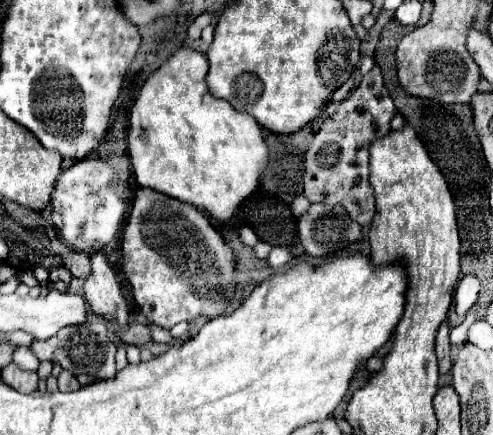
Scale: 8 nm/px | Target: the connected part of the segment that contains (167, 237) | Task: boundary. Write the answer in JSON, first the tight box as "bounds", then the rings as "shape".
{"bounds":[121,188,234,328],"shape":[[[150,188],[136,192],[129,216],[121,238],[121,266],[127,284],[135,292],[136,303],[139,308],[144,307],[142,311],[148,321],[172,328],[182,320],[194,320],[198,316],[216,318],[222,314],[228,298],[234,296],[234,256],[210,220],[192,204],[184,204]]]}

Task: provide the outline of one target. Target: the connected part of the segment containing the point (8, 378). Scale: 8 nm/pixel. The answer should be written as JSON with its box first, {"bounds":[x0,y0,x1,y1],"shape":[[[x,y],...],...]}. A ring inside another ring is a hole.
{"bounds":[2,364,38,394],"shape":[[[8,364],[6,368],[2,368],[2,380],[24,394],[30,394],[38,388],[38,374],[22,370],[16,364]]]}

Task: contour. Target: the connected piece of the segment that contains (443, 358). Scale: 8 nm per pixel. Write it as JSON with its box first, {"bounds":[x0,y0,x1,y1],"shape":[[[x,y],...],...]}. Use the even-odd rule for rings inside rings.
{"bounds":[436,320,452,374],"shape":[[[444,320],[438,328],[436,334],[436,356],[440,360],[440,364],[444,366],[444,374],[450,372],[452,368],[452,360],[450,360],[450,324],[448,320]]]}

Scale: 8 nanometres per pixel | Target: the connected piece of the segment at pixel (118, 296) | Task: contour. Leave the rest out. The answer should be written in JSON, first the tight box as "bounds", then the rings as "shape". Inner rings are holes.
{"bounds":[84,252,128,326],"shape":[[[100,252],[90,256],[90,264],[92,272],[84,282],[84,298],[88,300],[90,310],[100,316],[114,316],[122,326],[126,326],[128,302],[122,294],[118,272]]]}

